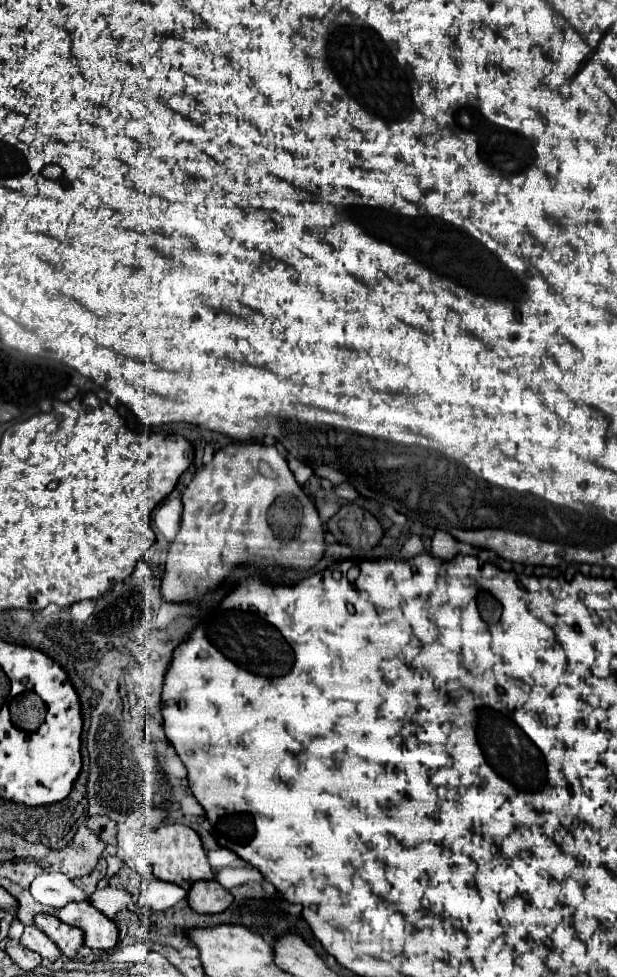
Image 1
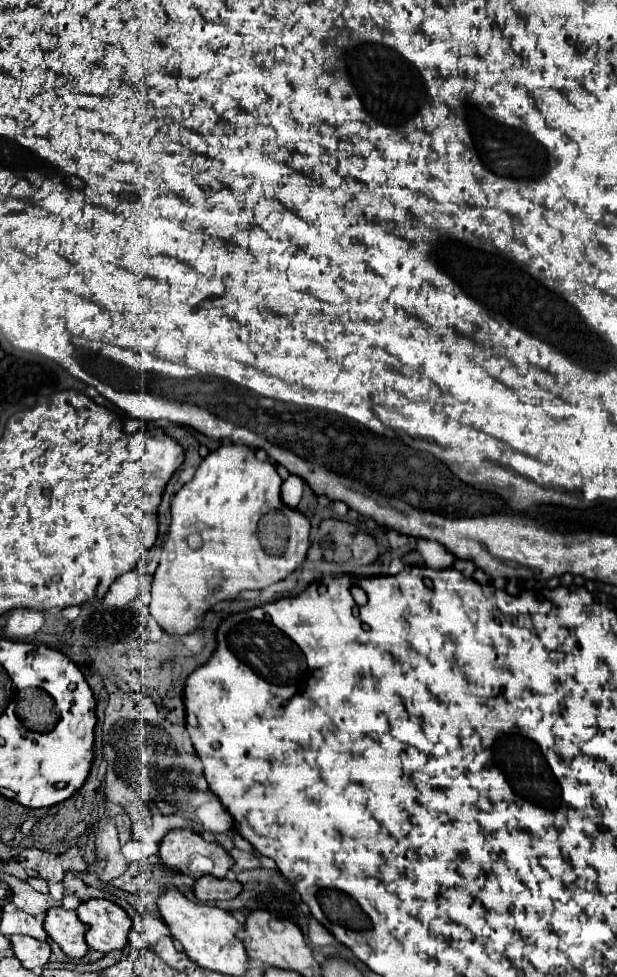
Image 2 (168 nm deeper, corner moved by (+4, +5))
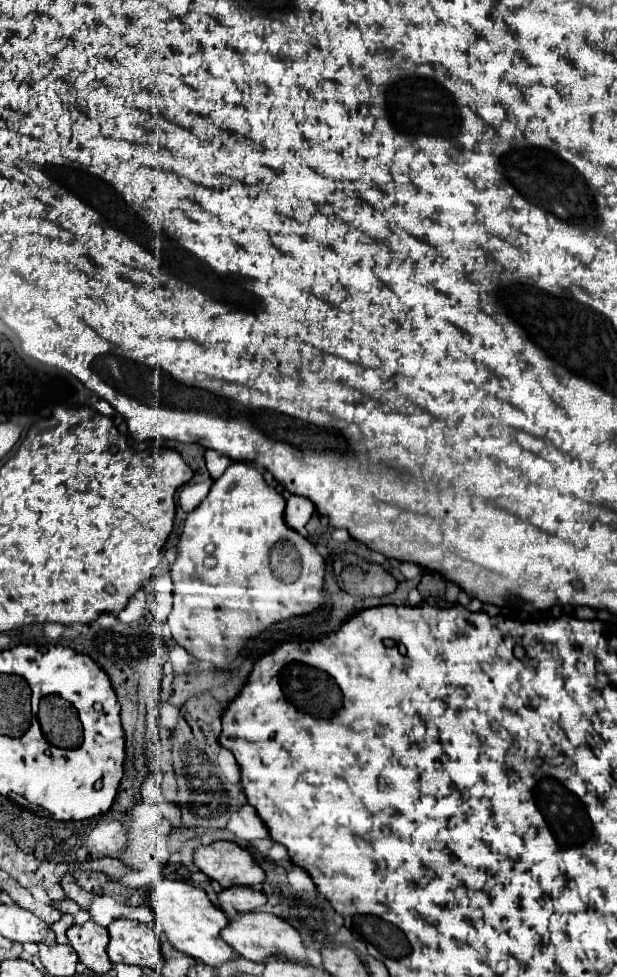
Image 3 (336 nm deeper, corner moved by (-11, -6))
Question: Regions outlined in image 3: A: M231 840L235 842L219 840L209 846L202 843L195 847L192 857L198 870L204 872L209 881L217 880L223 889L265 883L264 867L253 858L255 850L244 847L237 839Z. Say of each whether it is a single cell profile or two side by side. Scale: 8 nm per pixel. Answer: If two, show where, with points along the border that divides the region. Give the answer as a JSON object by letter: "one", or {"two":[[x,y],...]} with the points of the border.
{"A":"one"}

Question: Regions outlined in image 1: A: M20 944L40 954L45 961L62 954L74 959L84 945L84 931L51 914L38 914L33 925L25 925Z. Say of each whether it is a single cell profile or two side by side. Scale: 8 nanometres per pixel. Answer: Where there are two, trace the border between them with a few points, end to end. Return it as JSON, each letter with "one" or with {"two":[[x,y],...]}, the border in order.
{"A":{"two":[[33,925],[41,929],[50,938],[60,953]]}}

